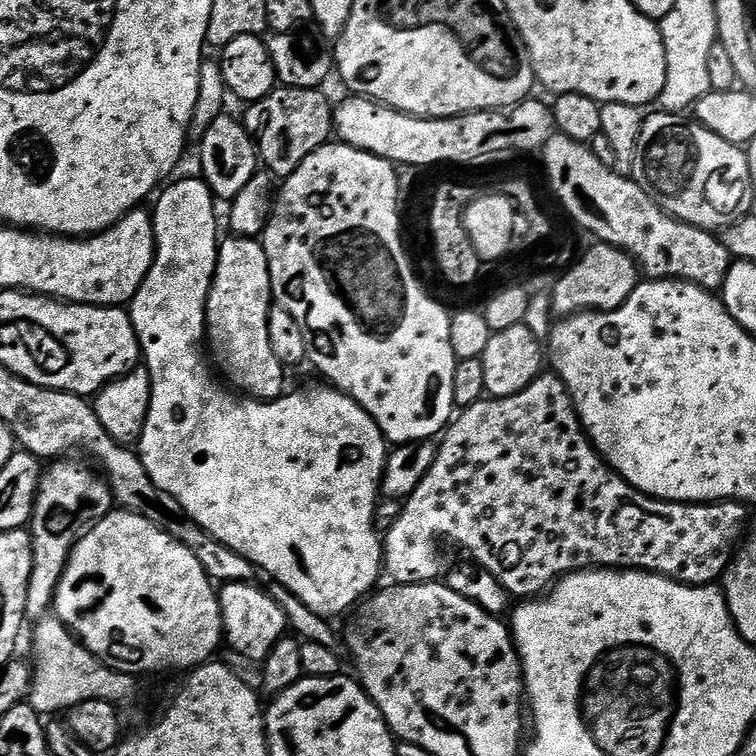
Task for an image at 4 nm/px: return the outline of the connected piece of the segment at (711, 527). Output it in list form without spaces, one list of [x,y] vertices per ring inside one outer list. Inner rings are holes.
[[[541,374],[526,390],[501,400],[485,398],[477,404],[471,404],[463,409],[449,423],[442,439],[439,441],[434,466],[418,482],[416,489],[403,501],[404,509],[397,520],[387,525],[383,533],[384,566],[383,571],[389,576],[389,581],[398,584],[430,584],[441,579],[440,576],[440,540],[449,540],[460,548],[465,548],[473,556],[475,563],[484,568],[508,591],[512,598],[536,598],[547,593],[556,581],[569,576],[572,572],[582,572],[586,568],[634,568],[641,572],[657,572],[659,576],[669,576],[682,584],[715,585],[728,570],[749,527],[749,509],[735,500],[718,500],[714,504],[675,504],[669,500],[655,500],[630,486],[617,472],[613,472],[604,461],[603,456],[596,451],[589,440],[584,425],[580,423],[574,402],[566,390],[566,386],[555,374]]]

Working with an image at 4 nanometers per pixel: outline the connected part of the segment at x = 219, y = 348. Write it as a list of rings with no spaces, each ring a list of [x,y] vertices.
[[[235,234],[229,237],[229,240],[227,237],[220,241],[216,273],[210,286],[208,304],[204,307],[206,344],[210,352],[212,347],[221,370],[228,375],[227,383],[233,389],[241,388],[244,391],[241,393],[265,402],[278,400],[286,392],[286,387],[284,388],[286,369],[278,362],[278,358],[274,358],[274,350],[270,346],[270,310],[274,307],[270,262],[266,258],[264,245],[259,239]]]

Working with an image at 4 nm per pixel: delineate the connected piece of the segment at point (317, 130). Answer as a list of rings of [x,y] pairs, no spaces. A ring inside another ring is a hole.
[[[280,86],[257,104],[247,105],[248,113],[242,116],[242,123],[256,141],[256,151],[263,167],[273,177],[283,178],[294,174],[307,156],[333,139],[334,108],[331,103],[328,105],[324,94],[314,88]]]

